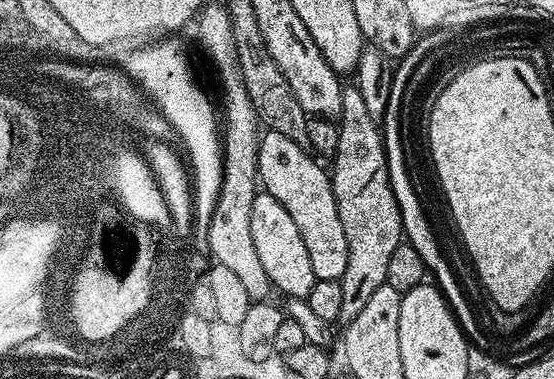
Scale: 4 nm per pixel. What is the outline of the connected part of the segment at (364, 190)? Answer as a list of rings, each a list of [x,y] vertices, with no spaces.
[[[345,84],[342,88],[338,124],[338,151],[330,161],[330,176],[334,203],[338,207],[338,219],[342,219],[348,248],[346,269],[339,279],[342,298],[337,320],[341,326],[347,327],[366,307],[374,291],[386,283],[387,264],[394,256],[394,247],[402,243],[404,224],[390,183],[381,124],[369,114],[355,84]]]

